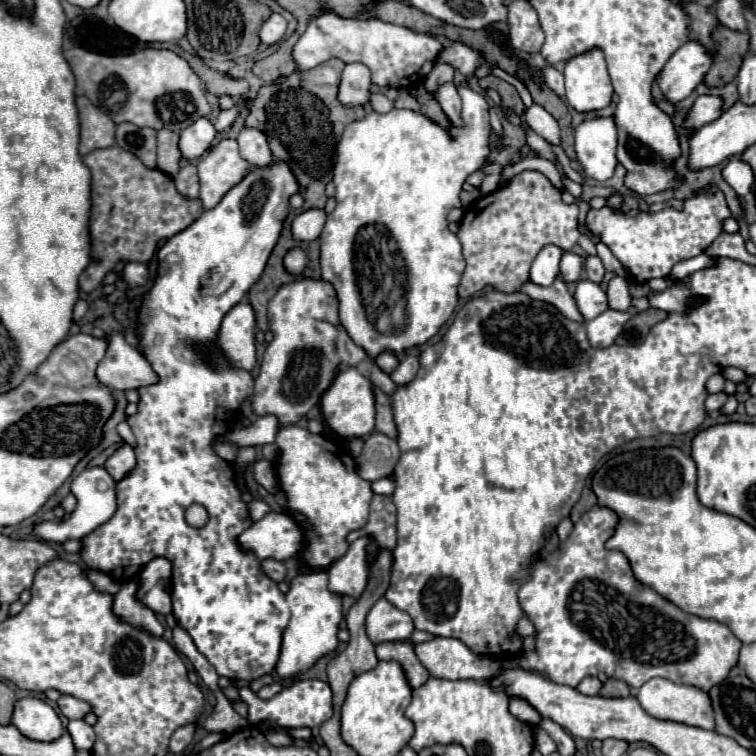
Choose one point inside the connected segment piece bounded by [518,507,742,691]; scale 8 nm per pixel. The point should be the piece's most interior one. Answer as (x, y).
(591, 614)

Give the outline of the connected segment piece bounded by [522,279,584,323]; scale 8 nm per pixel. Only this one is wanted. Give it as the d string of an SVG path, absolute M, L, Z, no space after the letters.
M556 279L552 285L548 287L540 287L540 285L534 285L532 281L528 281L522 291L526 295L530 295L532 299L538 299L538 301L544 301L544 303L550 303L554 305L566 319L570 321L576 321L576 323L584 323L584 317L582 313L578 311L578 305L574 301L574 297L568 293L566 289L566 283L562 279Z

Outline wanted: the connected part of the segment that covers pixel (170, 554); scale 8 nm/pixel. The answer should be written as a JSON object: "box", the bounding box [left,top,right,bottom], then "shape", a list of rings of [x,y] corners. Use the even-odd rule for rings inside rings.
{"box":[80,163,298,681],"shape":[[[280,163],[266,169],[252,169],[214,209],[202,211],[190,227],[170,237],[158,249],[158,277],[142,297],[138,309],[138,345],[154,373],[158,373],[158,385],[138,389],[138,411],[126,419],[136,437],[136,467],[116,481],[118,509],[114,517],[80,539],[84,565],[110,575],[116,583],[134,579],[146,563],[156,557],[166,557],[172,563],[172,613],[176,623],[192,637],[196,649],[210,661],[218,675],[236,681],[254,681],[274,671],[282,633],[290,621],[290,609],[276,581],[262,573],[260,559],[238,545],[238,533],[246,531],[252,519],[248,503],[242,501],[234,467],[216,455],[214,441],[234,427],[234,419],[238,421],[244,401],[252,397],[254,377],[244,369],[232,367],[216,349],[216,339],[222,317],[248,295],[250,287],[262,275],[278,241],[282,221],[288,215],[288,199],[296,191],[298,183],[288,165]],[[170,253],[178,253],[180,263],[168,267],[164,257]],[[192,503],[204,505],[210,515],[208,523],[200,529],[190,527],[184,519],[184,511]]]}

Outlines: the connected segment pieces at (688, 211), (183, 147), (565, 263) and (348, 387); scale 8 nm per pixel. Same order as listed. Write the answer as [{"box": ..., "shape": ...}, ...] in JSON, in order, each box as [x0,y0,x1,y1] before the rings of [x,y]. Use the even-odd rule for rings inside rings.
[{"box":[586,191,730,281],"shape":[[[702,191],[696,197],[684,199],[684,209],[676,211],[672,207],[658,213],[616,213],[610,207],[590,209],[586,215],[588,229],[600,237],[602,243],[624,263],[634,281],[648,281],[652,277],[668,277],[672,267],[682,261],[704,253],[704,249],[722,233],[722,221],[730,217],[724,195],[708,195]]]},{"box":[178,119,216,161],"shape":[[[198,119],[196,123],[192,123],[190,127],[186,127],[182,133],[180,133],[180,141],[178,141],[178,147],[180,147],[180,153],[186,161],[194,161],[194,159],[200,159],[212,145],[216,137],[216,129],[212,125],[212,121],[208,119]]]},{"box":[560,251,584,281],"shape":[[[564,251],[560,259],[560,275],[564,281],[580,281],[584,271],[584,257],[572,251]]]},{"box":[320,367,374,437],"shape":[[[354,367],[340,371],[336,375],[330,389],[322,395],[320,405],[322,405],[322,415],[324,415],[326,423],[330,425],[330,429],[342,437],[362,437],[362,435],[370,435],[374,431],[372,383]]]}]

